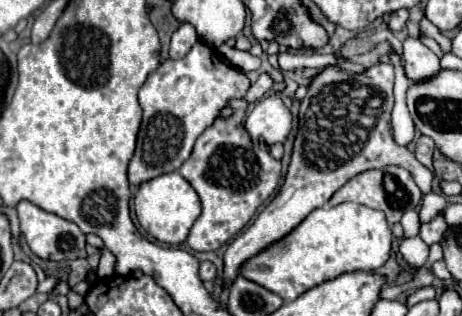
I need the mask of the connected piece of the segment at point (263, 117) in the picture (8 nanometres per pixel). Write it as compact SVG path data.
M270 95L250 107L244 119L244 129L254 141L264 141L266 145L284 143L292 129L292 117L282 99Z

